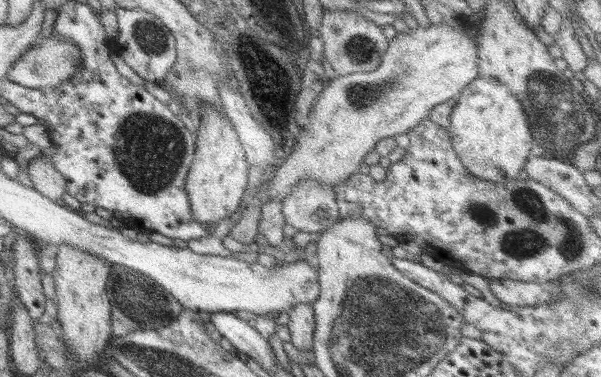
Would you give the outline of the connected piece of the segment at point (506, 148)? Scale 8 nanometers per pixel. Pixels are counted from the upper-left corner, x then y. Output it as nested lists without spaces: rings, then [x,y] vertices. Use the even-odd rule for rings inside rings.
[[[485,77],[473,79],[459,91],[455,98],[455,104],[445,128],[451,139],[451,148],[455,151],[462,167],[476,179],[488,183],[516,180],[518,173],[524,167],[526,158],[531,153],[531,147],[535,145],[522,104],[501,83]]]

